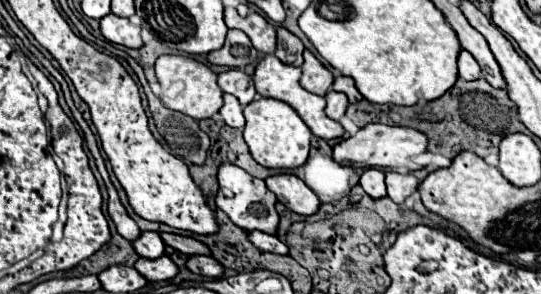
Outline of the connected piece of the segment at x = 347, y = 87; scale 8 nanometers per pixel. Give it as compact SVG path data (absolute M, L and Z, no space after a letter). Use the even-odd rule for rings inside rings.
M338 74L338 76L334 78L332 90L344 92L344 94L348 96L348 100L350 100L350 102L356 102L356 100L360 100L360 92L358 92L358 88L356 88L354 80L350 80L348 76L342 76L342 74Z

